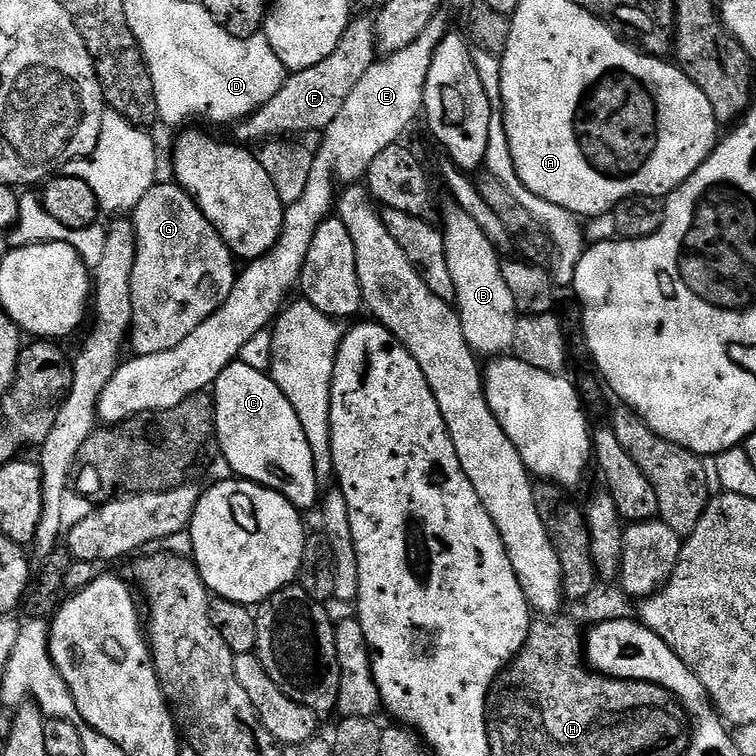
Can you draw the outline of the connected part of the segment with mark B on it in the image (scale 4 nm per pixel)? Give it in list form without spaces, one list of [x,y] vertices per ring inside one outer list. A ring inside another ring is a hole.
[[[448,202],[444,208],[442,233],[446,266],[450,266],[450,278],[454,278],[454,307],[460,314],[462,334],[466,334],[466,342],[477,357],[499,357],[511,349],[518,319],[514,298],[502,278],[501,253],[482,234],[482,226],[454,202]]]

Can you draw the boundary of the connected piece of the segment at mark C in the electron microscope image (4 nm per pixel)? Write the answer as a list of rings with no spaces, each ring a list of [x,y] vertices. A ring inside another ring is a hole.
[[[239,358],[218,374],[214,385],[215,443],[235,475],[282,494],[296,508],[315,509],[322,486],[316,479],[314,454],[306,442],[306,430],[290,406],[290,398],[267,371],[246,365]]]

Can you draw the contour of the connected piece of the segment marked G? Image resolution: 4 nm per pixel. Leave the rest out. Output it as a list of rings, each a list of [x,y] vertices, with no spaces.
[[[175,182],[155,184],[146,198],[138,202],[130,219],[136,242],[132,270],[130,348],[137,356],[162,354],[162,350],[174,350],[182,338],[190,338],[190,334],[194,334],[194,330],[198,330],[198,326],[202,326],[202,322],[206,322],[206,318],[217,312],[226,298],[230,298],[230,290],[234,290],[238,275],[237,261],[191,194]]]

